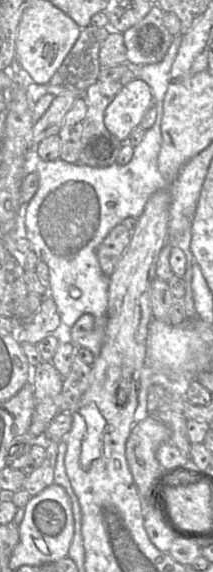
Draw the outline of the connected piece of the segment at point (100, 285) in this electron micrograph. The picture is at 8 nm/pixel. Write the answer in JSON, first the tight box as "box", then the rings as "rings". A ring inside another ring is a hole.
{"box":[25,34,182,330],"rings":[[[182,34],[174,35],[173,41],[162,61],[148,65],[128,64],[137,79],[145,81],[152,93],[152,103],[156,107],[157,116],[141,141],[134,148],[131,161],[126,165],[117,163],[105,168],[95,168],[86,165],[76,165],[65,162],[60,158],[54,161],[44,161],[28,157],[26,160],[26,174],[36,172],[39,185],[35,195],[25,207],[26,238],[31,244],[32,251],[40,261],[46,263],[49,269],[48,295],[54,300],[61,322],[71,328],[83,314],[94,317],[94,326],[97,321],[102,330],[105,320],[105,308],[108,308],[109,278],[101,270],[97,249],[109,232],[128,217],[139,218],[150,196],[158,190],[166,189],[168,183],[158,169],[158,156],[162,145],[161,121],[163,116],[163,100],[170,82],[170,72],[177,52],[182,42]],[[76,287],[81,291],[81,296],[74,299],[70,295],[70,288]]]}

